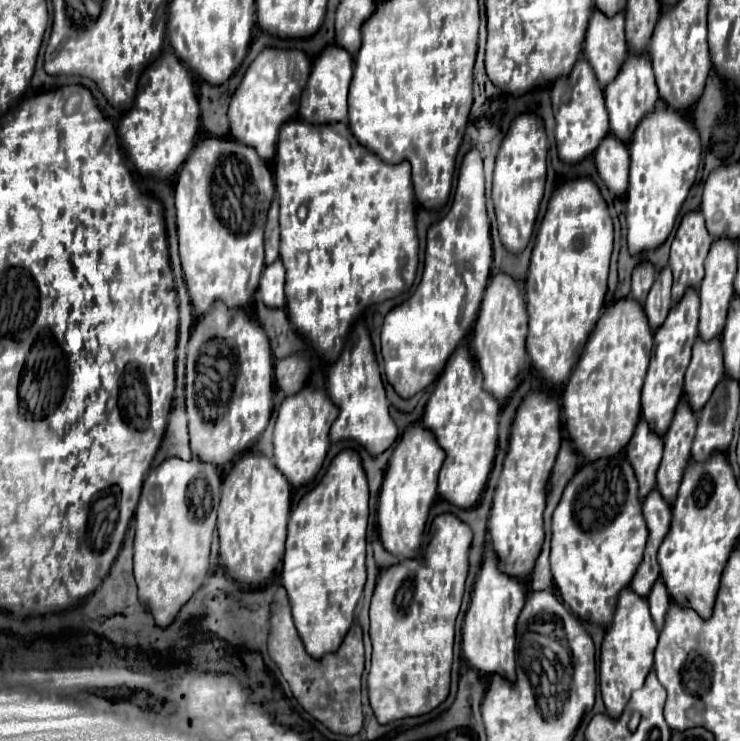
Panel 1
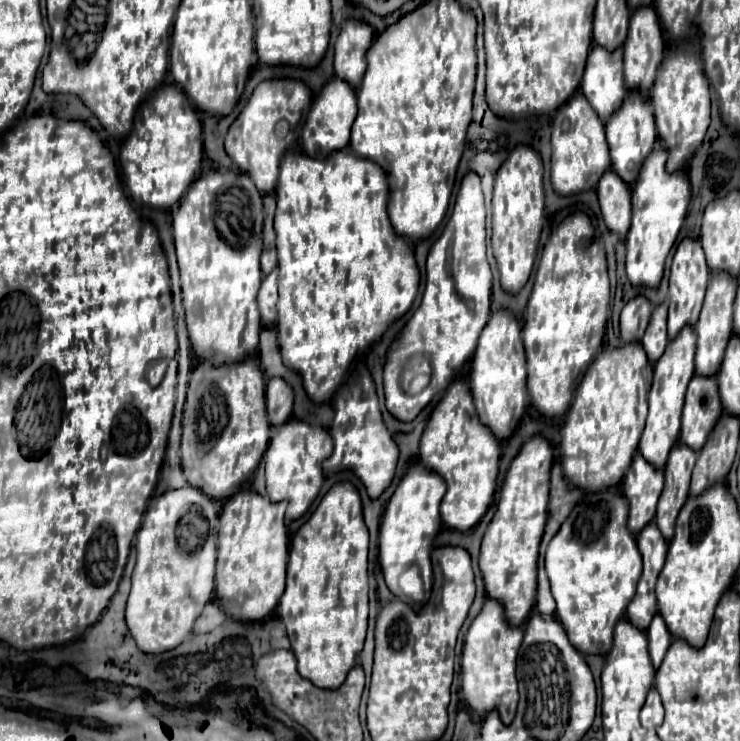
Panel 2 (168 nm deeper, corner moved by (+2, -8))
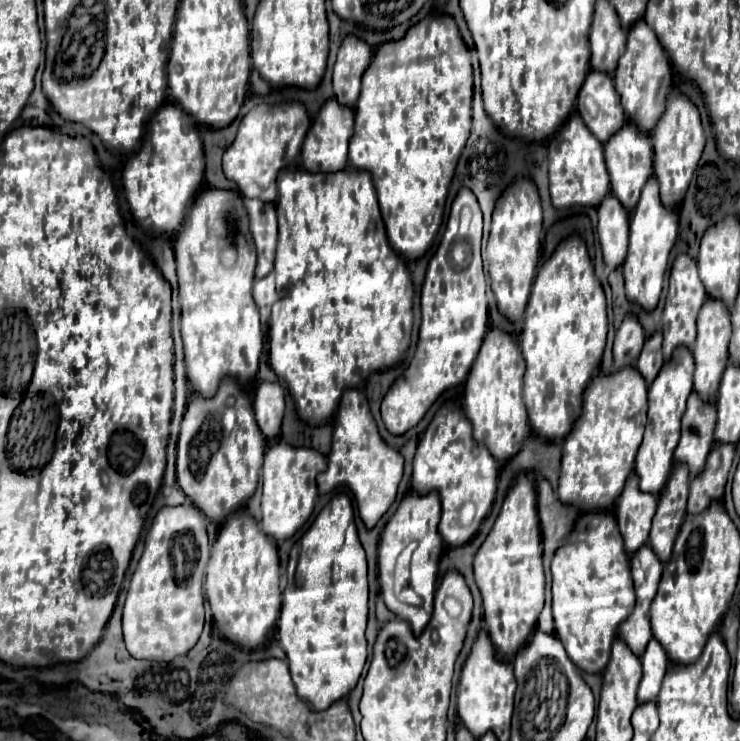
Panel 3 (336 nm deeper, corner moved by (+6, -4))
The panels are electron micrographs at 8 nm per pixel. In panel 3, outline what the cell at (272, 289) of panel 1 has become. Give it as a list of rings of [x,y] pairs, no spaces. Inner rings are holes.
[[[272,272],[254,282],[254,300],[258,304],[260,320],[264,326],[268,324],[268,318],[270,318],[270,308],[274,304],[274,292],[276,290],[274,290],[274,274]]]

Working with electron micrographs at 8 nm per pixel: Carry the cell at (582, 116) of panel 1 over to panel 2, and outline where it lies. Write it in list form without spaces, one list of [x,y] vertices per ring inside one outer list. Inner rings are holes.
[[[576,92],[564,106],[554,113],[551,123],[552,186],[560,196],[570,196],[586,190],[596,190],[604,172],[610,170],[608,142],[604,138],[604,124],[588,104],[588,100]]]

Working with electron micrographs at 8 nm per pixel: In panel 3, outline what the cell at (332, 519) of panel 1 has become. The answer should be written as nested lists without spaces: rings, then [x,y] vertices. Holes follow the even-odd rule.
[[[346,494],[334,496],[316,516],[308,532],[296,542],[292,554],[294,572],[288,574],[288,586],[282,594],[282,610],[278,624],[280,646],[286,652],[292,680],[298,696],[308,700],[314,710],[328,708],[334,700],[350,694],[356,686],[366,662],[366,618],[368,618],[368,580],[366,580],[366,552],[358,540],[354,522],[354,508]]]

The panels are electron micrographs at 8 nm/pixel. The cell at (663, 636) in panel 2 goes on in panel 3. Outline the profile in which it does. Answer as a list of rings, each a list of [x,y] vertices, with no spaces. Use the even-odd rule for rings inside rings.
[[[652,638],[640,660],[642,660],[644,674],[642,674],[642,682],[638,688],[638,702],[642,704],[642,702],[656,700],[662,678],[668,668],[668,656],[666,656],[666,650],[662,648],[662,644],[656,638]]]

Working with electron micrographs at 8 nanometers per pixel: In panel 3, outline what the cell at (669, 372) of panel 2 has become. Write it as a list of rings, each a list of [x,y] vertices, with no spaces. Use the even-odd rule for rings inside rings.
[[[678,346],[670,360],[664,362],[662,370],[648,388],[648,426],[644,440],[636,454],[636,474],[640,476],[640,490],[660,494],[666,486],[666,476],[674,464],[674,448],[680,438],[680,418],[686,410],[688,394],[692,392],[694,358],[686,346]]]

